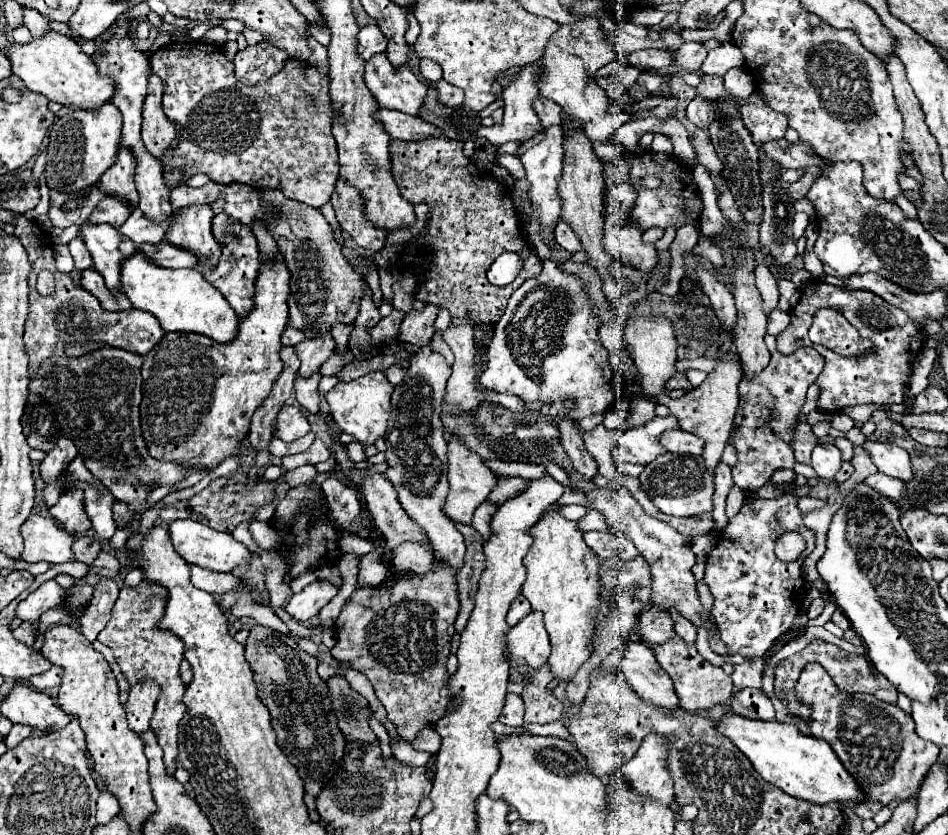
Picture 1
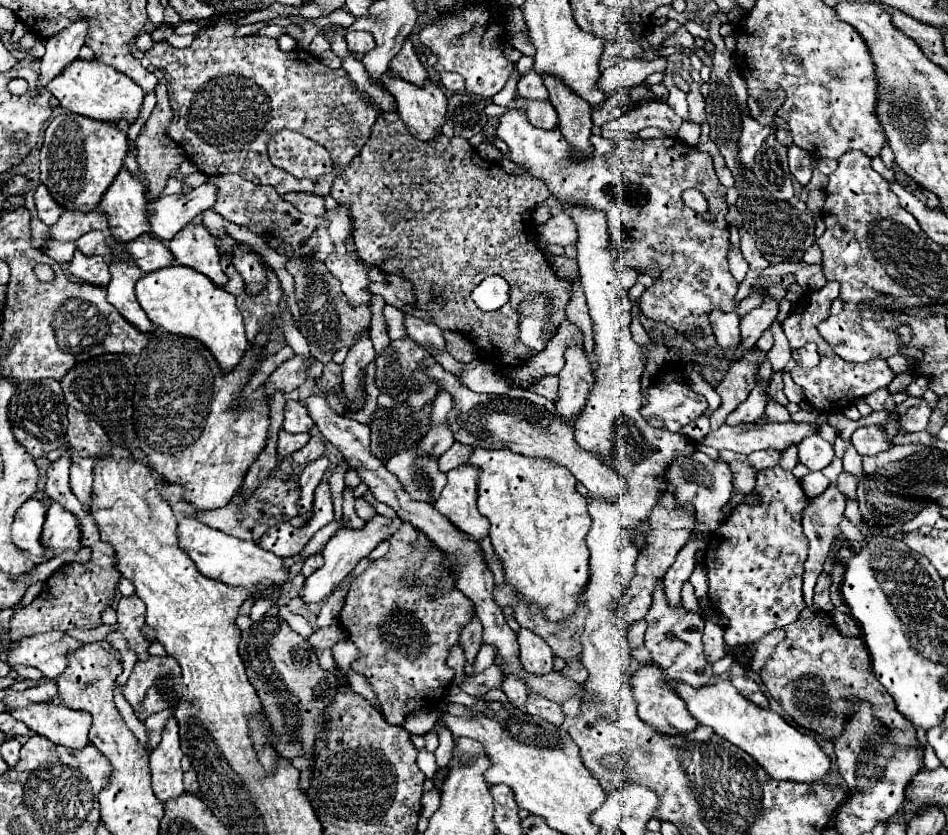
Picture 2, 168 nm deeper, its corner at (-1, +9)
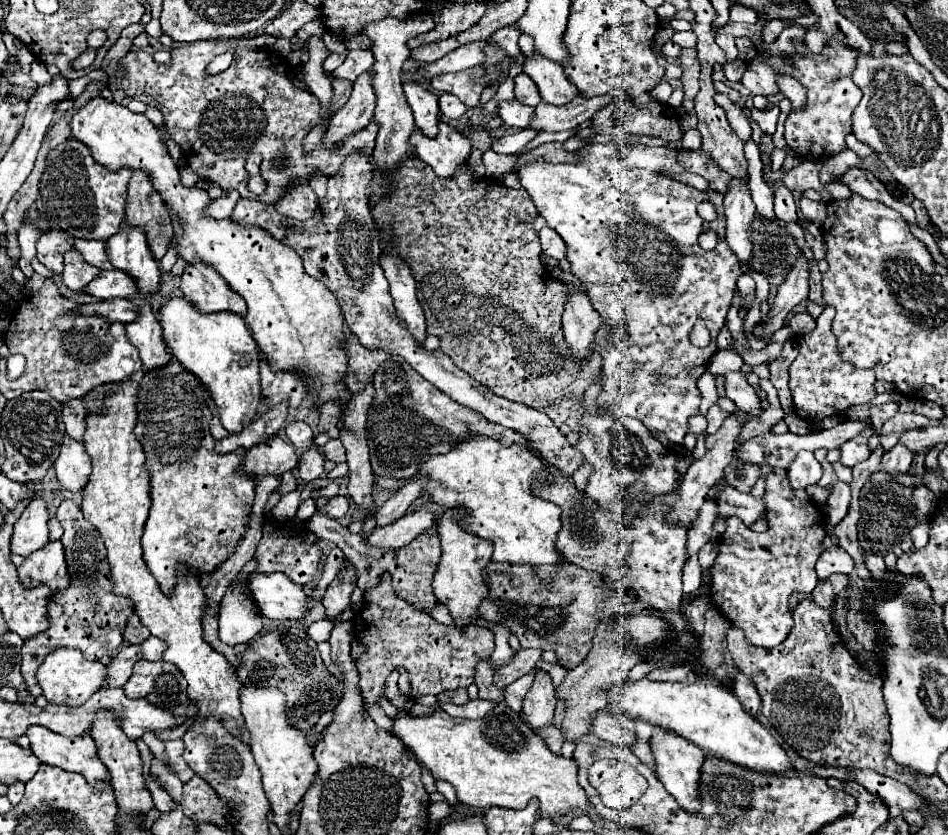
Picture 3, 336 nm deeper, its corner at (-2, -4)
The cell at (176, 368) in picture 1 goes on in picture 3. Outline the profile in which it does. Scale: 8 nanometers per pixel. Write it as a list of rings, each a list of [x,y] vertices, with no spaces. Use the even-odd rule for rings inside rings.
[[[170,359],[166,365],[162,367],[156,367],[156,369],[150,369],[150,371],[144,371],[142,375],[142,381],[140,381],[140,389],[138,389],[138,421],[136,421],[136,439],[140,441],[144,453],[146,453],[146,465],[144,469],[150,473],[150,499],[152,499],[152,507],[150,507],[150,515],[148,515],[148,521],[146,521],[146,527],[144,527],[144,535],[142,535],[142,549],[144,549],[144,561],[148,565],[148,569],[154,573],[156,581],[160,583],[160,587],[164,591],[172,591],[174,587],[174,567],[178,561],[186,563],[190,567],[190,571],[194,571],[196,575],[202,575],[202,573],[210,573],[214,571],[222,559],[226,559],[226,555],[230,555],[230,551],[234,551],[234,543],[238,543],[238,539],[242,537],[242,531],[246,529],[246,519],[252,511],[252,503],[254,503],[254,489],[256,489],[256,479],[254,475],[250,475],[248,471],[244,471],[244,457],[246,457],[246,449],[236,449],[232,453],[218,453],[214,449],[216,441],[212,439],[212,433],[210,433],[210,421],[212,421],[212,409],[214,409],[214,401],[210,397],[210,391],[206,385],[202,385],[202,381],[192,375],[190,371],[186,371],[178,359]]]

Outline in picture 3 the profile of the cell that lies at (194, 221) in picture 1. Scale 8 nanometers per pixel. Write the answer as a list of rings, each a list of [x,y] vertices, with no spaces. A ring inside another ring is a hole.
[[[202,261],[186,265],[180,275],[180,287],[184,291],[184,297],[190,299],[202,313],[246,313],[244,299],[234,289],[230,289],[228,283],[224,283],[224,279],[214,267],[208,267]]]

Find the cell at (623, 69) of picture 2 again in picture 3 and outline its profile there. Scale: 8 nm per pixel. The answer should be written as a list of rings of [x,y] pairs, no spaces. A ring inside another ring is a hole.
[[[578,95],[578,99],[572,99],[566,107],[552,107],[550,103],[540,101],[536,105],[536,119],[534,119],[534,127],[538,127],[540,131],[568,131],[574,129],[582,123],[586,123],[588,119],[592,119],[592,115],[596,111],[600,111],[602,107],[606,107],[610,101],[614,99],[614,95],[598,95],[598,97],[582,97]]]

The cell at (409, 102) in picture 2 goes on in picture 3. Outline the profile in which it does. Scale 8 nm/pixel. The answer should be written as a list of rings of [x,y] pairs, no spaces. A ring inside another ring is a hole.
[[[446,121],[438,123],[438,135],[426,137],[420,127],[414,127],[410,135],[414,155],[428,163],[438,177],[452,177],[460,163],[466,163],[470,153],[470,141],[464,139]]]

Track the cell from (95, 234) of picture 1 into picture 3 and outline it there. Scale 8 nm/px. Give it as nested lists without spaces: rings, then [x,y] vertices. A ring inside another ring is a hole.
[[[146,301],[138,305],[136,319],[124,327],[128,341],[138,349],[146,371],[150,371],[150,367],[162,367],[162,363],[170,361],[170,353],[162,337],[162,327]]]

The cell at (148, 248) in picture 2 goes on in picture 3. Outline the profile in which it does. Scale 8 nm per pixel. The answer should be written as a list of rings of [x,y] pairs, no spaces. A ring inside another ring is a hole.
[[[112,269],[102,271],[90,287],[86,287],[84,293],[90,293],[100,299],[114,299],[114,297],[134,297],[138,291],[138,283],[134,277],[130,277],[126,271]]]

